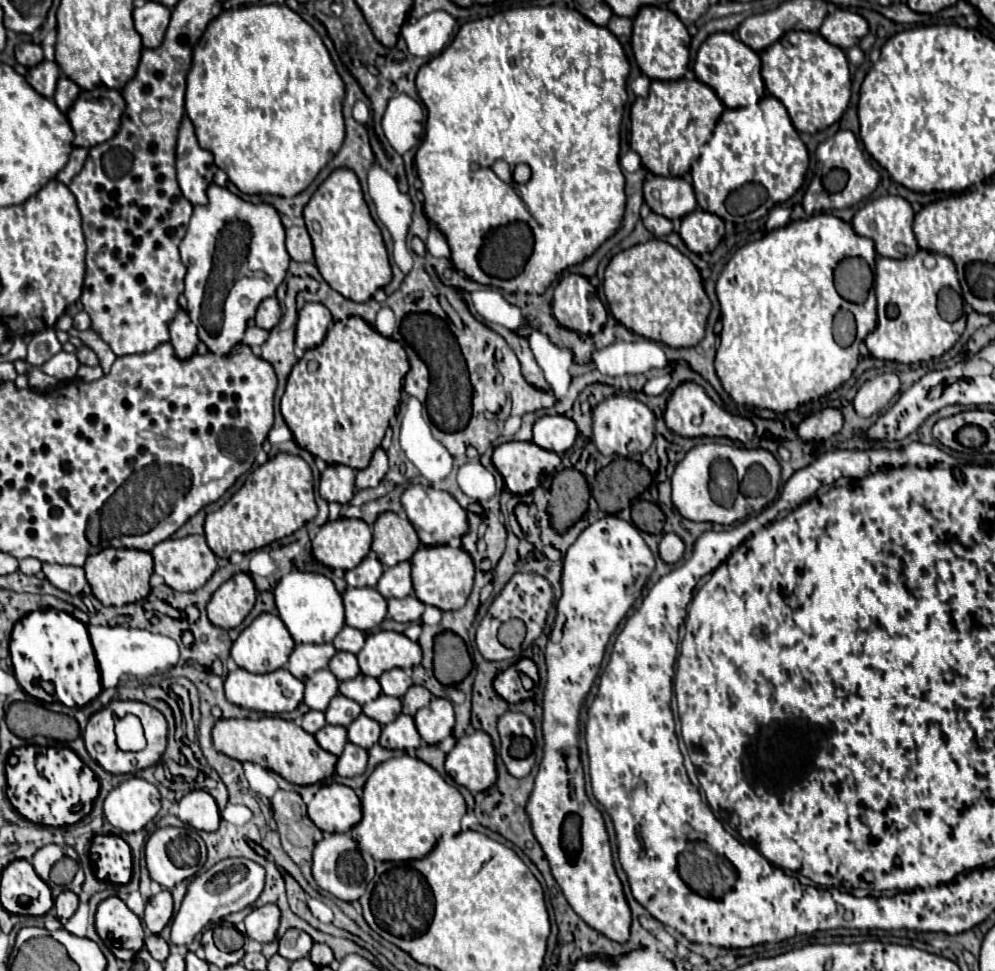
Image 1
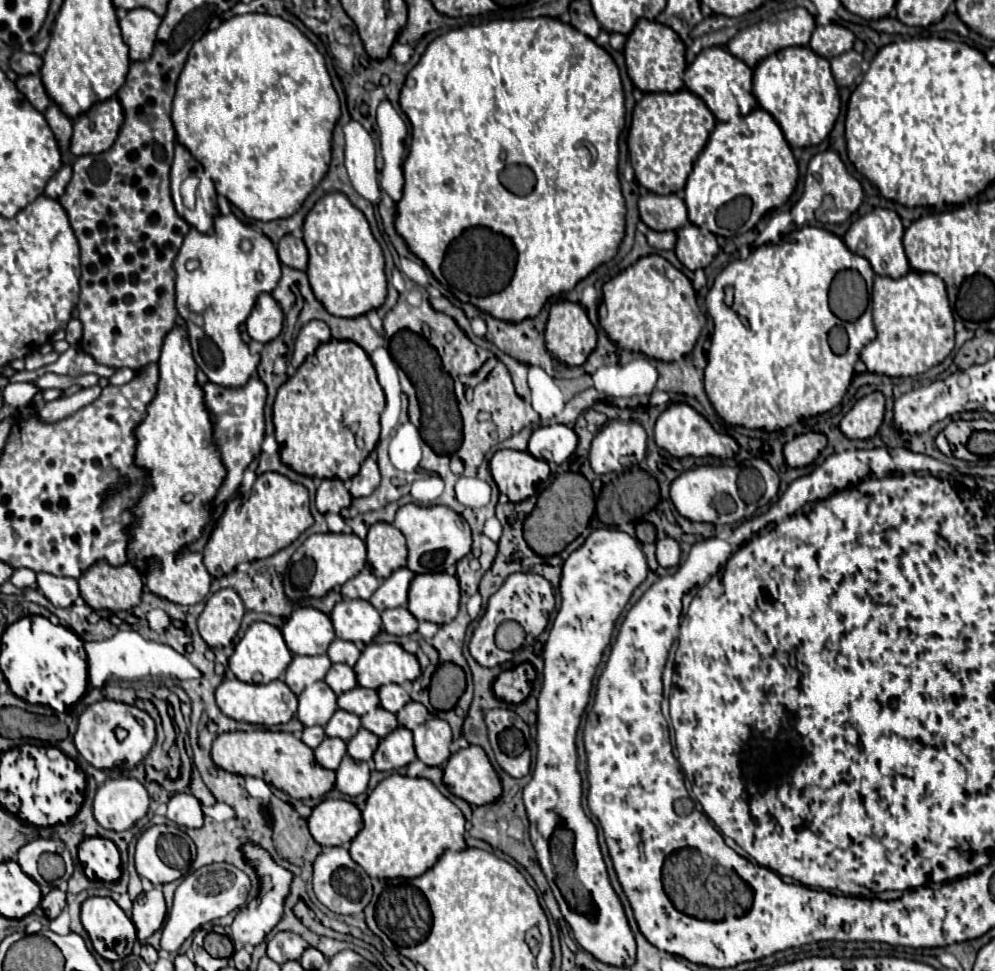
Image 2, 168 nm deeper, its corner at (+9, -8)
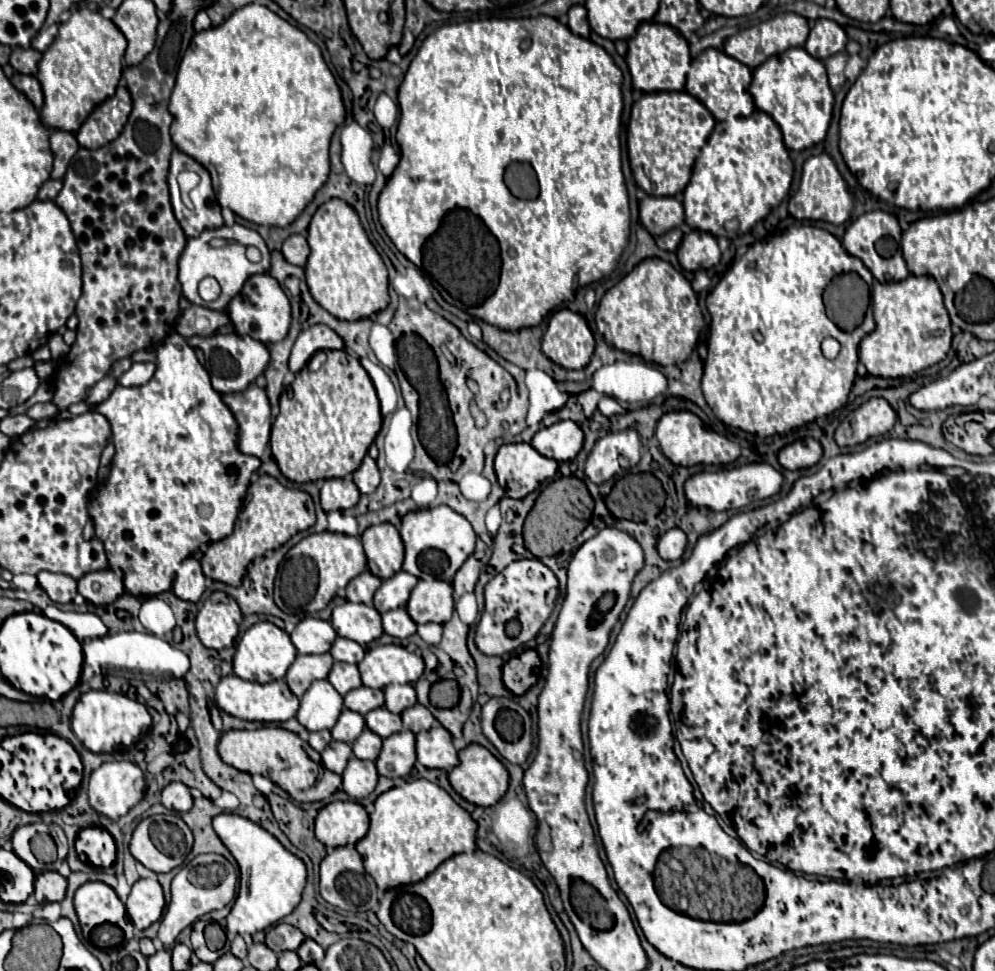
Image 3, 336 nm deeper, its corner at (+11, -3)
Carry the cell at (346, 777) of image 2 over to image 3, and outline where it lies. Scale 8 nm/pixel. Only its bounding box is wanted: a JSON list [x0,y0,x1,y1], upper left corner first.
[343,757,379,801]

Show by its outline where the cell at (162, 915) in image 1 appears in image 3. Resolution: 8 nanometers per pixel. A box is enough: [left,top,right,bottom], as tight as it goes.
[127,879,165,929]

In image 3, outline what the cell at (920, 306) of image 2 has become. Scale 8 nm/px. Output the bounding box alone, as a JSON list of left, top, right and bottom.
[859,275,951,377]

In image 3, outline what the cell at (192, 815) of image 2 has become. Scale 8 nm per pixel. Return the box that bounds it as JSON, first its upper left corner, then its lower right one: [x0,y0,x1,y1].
[161,783,193,813]

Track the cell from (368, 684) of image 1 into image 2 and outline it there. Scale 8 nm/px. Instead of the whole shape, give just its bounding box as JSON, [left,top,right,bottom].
[337,686,379,716]

